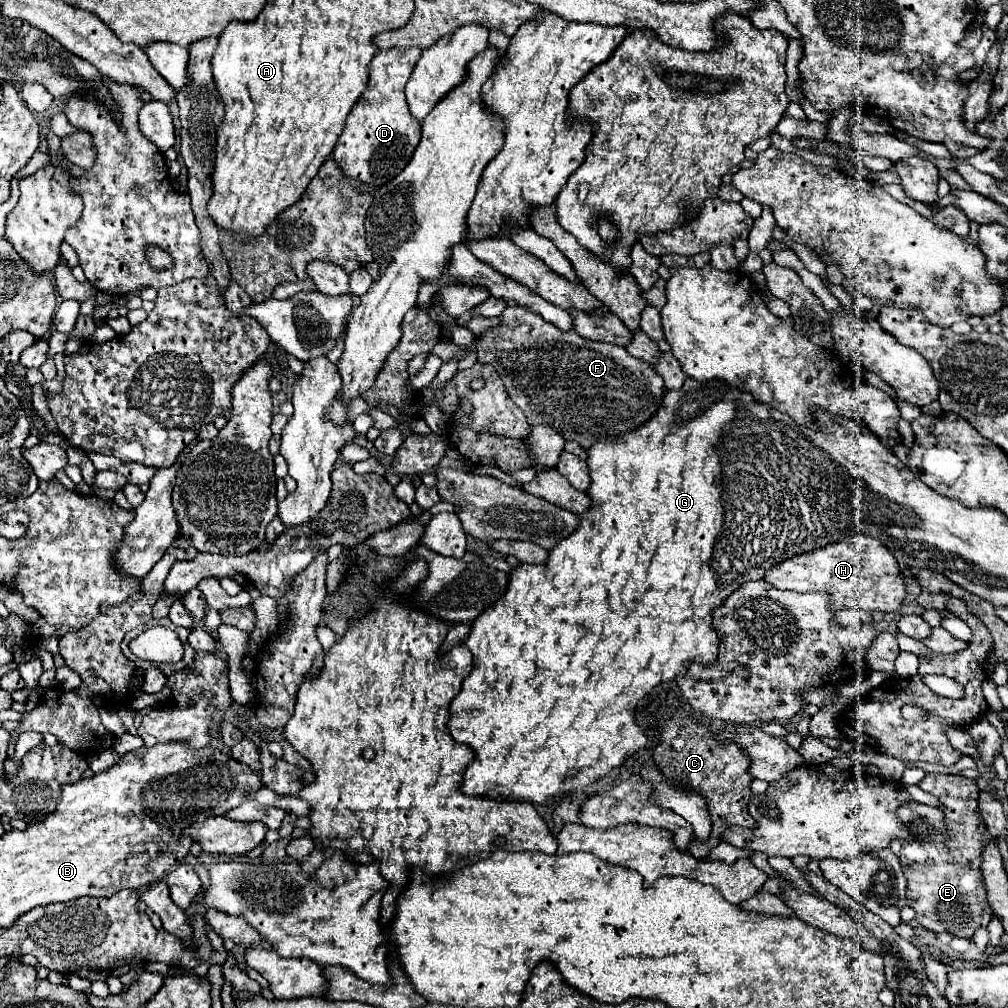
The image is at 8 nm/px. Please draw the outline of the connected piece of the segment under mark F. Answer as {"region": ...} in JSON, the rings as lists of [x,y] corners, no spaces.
{"region":[[[508,305],[500,315],[500,323],[476,337],[472,351],[476,351],[480,363],[490,363],[498,369],[508,395],[528,417],[528,425],[548,425],[566,441],[576,441],[584,449],[590,449],[600,437],[620,437],[644,425],[660,409],[666,393],[664,379],[650,363],[638,361],[618,345],[590,341],[574,331],[560,331],[520,305]]]}

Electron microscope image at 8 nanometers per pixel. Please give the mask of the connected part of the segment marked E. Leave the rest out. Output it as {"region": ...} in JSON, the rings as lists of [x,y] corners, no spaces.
{"region":[[[926,773],[918,783],[922,791],[936,795],[946,813],[948,833],[938,835],[932,841],[932,831],[922,829],[914,823],[914,833],[922,841],[892,841],[890,849],[896,853],[908,887],[906,905],[916,911],[916,921],[932,933],[952,933],[954,937],[972,939],[976,929],[986,927],[992,919],[992,909],[986,897],[986,887],[982,879],[982,851],[984,843],[992,837],[988,831],[980,831],[978,817],[978,785],[974,779],[962,775],[936,775]]]}

